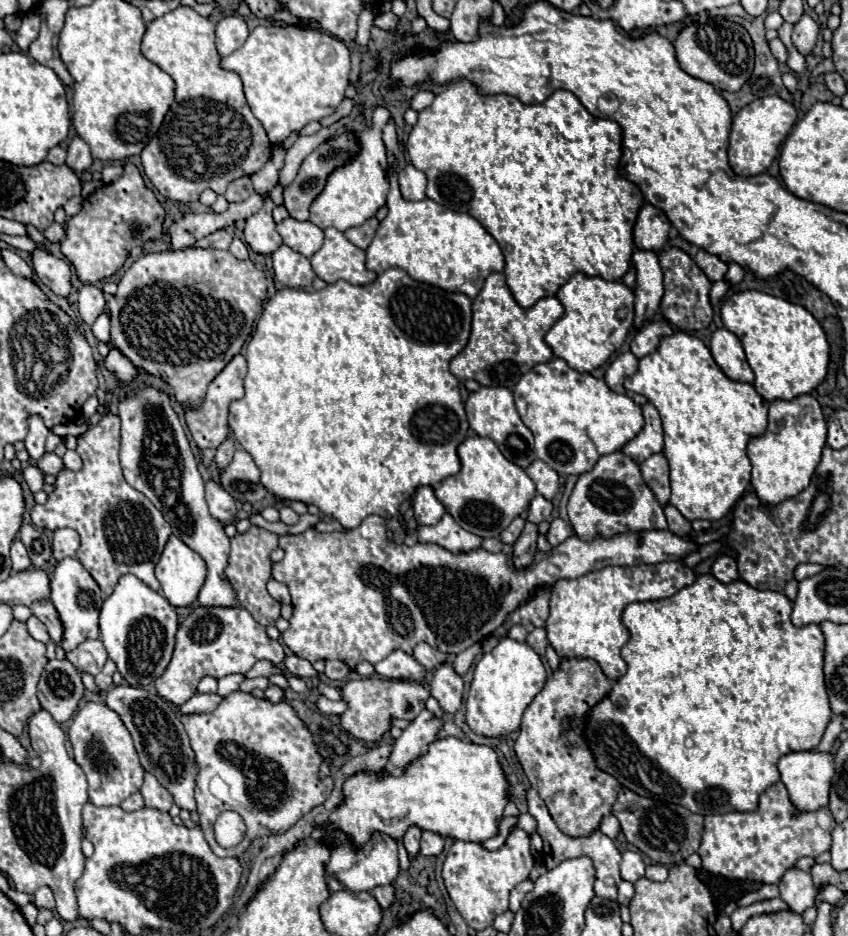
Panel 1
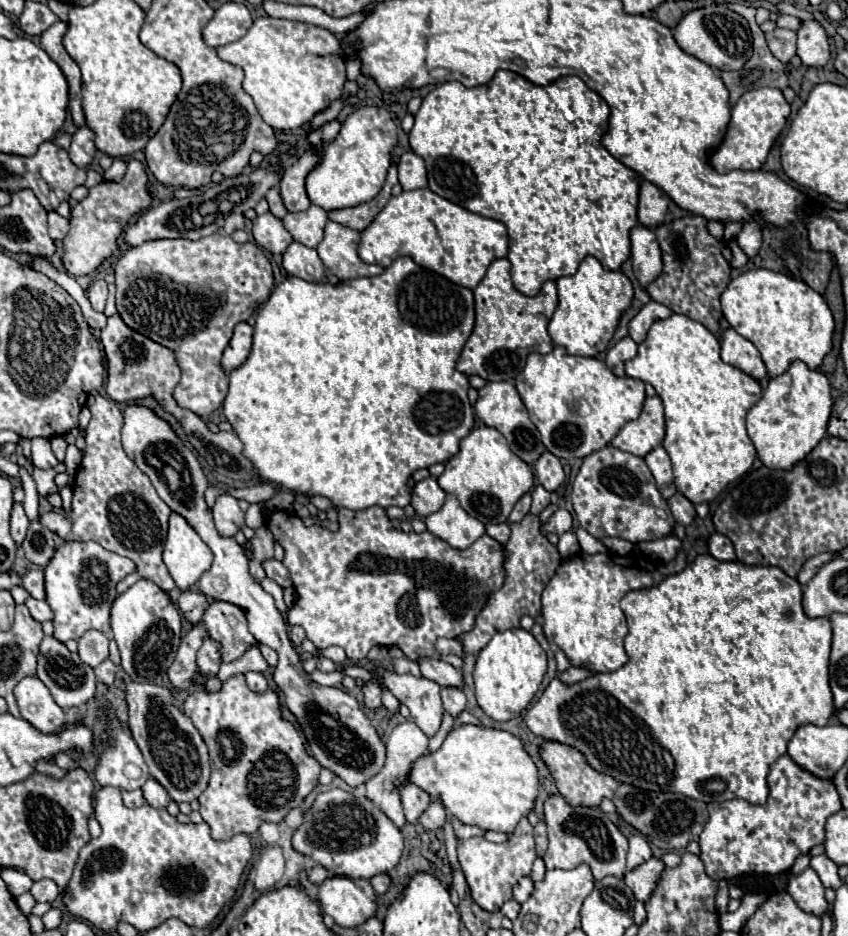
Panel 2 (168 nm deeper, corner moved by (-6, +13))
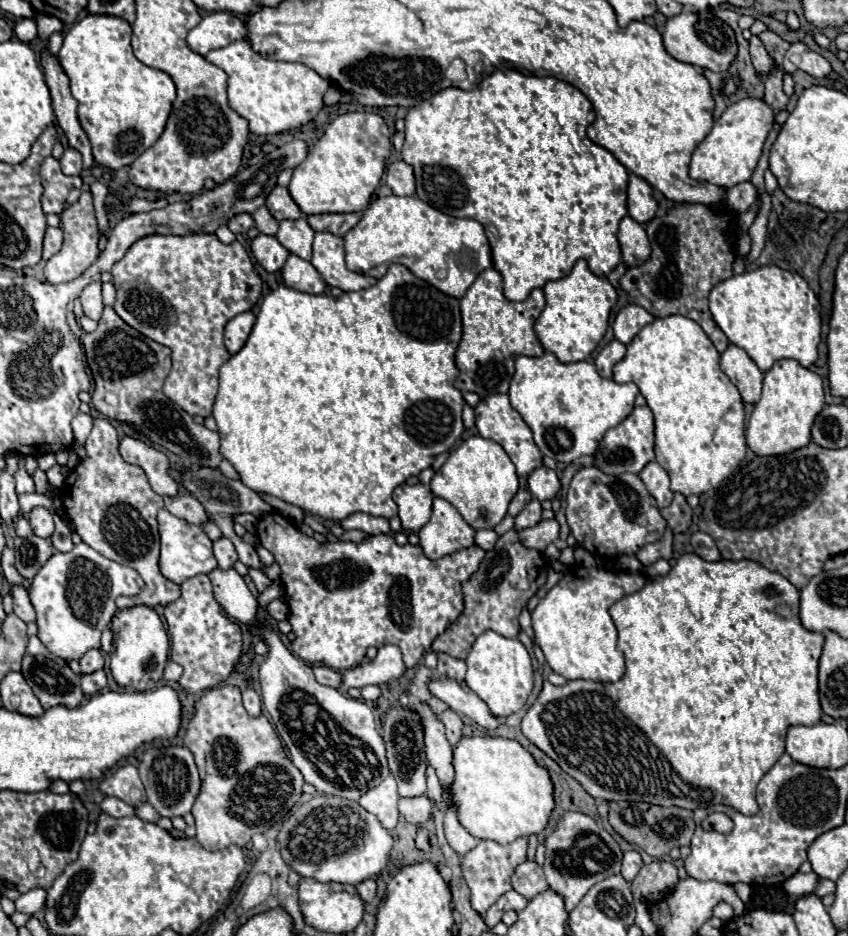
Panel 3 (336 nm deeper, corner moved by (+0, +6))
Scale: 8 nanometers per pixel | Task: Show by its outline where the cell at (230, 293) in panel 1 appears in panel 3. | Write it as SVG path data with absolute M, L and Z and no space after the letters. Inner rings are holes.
M216 235L212 237L144 237L136 241L122 261L112 267L112 283L116 285L114 311L138 333L152 341L170 347L172 373L164 381L164 395L182 407L188 415L210 417L218 393L218 369L230 355L224 347L224 325L244 313L252 311L262 295L262 279L256 273L252 259L242 243L224 245Z

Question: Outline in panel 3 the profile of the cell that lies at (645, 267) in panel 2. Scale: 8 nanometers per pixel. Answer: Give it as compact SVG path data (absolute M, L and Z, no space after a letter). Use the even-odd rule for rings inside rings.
M628 215L620 223L618 241L620 241L622 259L624 259L626 267L636 267L636 265L642 265L644 261L648 261L650 245L648 245L648 237L644 233L644 227Z

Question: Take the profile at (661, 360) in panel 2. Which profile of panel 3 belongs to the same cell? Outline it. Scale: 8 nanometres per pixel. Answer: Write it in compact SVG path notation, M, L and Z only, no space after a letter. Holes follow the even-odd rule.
M670 315L646 325L628 345L628 353L616 363L616 383L636 383L646 397L656 419L656 461L668 471L670 489L684 497L702 495L728 479L746 457L744 441L744 401L740 391L718 367L720 353L700 329L700 325L682 315Z

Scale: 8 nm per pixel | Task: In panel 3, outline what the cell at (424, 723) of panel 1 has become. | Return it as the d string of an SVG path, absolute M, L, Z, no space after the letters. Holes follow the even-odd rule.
M388 775L388 779L384 779L380 785L376 785L374 789L366 791L360 797L360 805L374 813L380 823L392 831L398 823L398 793L396 793L396 781L392 775Z

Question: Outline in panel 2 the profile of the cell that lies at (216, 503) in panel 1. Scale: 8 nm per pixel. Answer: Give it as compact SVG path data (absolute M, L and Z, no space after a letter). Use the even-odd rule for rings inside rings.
M220 496L214 504L214 524L218 534L224 538L234 538L238 530L244 526L244 512L238 506L238 500L232 496Z

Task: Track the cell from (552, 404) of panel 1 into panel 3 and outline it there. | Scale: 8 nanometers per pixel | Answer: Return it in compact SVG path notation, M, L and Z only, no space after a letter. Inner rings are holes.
M554 353L542 357L518 357L510 383L510 403L534 433L542 455L560 463L572 463L584 455L594 455L604 433L624 421L632 409L638 387L602 379L592 361L560 363Z

